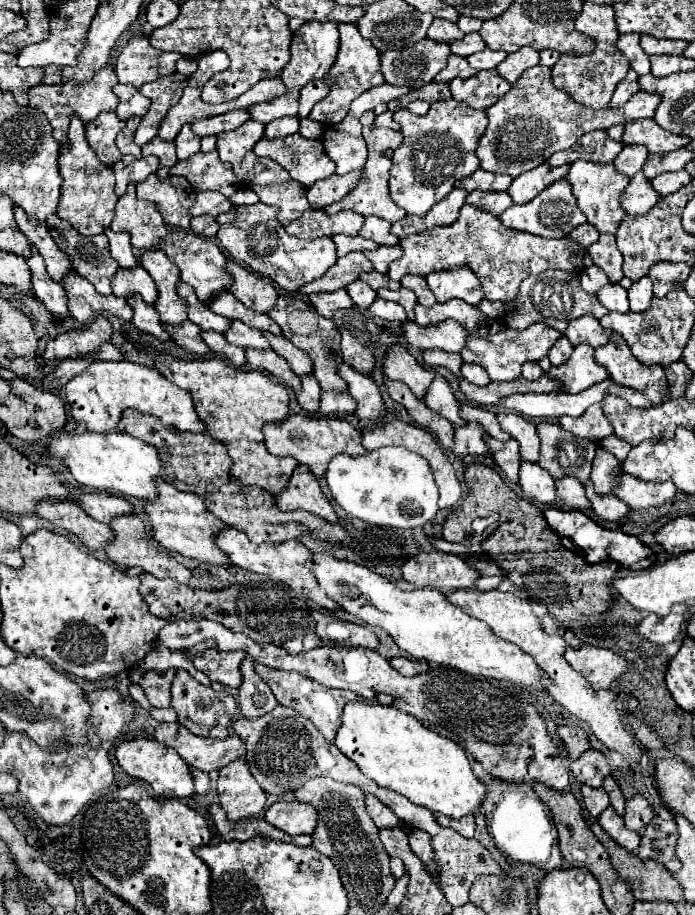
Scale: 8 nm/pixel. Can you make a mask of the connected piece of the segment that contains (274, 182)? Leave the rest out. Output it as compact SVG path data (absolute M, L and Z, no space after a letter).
M248 120L246 124L242 124L236 130L230 132L222 132L218 134L218 142L216 148L220 152L220 160L228 162L234 170L234 174L238 176L238 180L242 184L246 184L250 190L254 190L260 196L260 202L268 204L268 206L278 206L278 214L276 218L280 220L280 224L290 224L290 220L296 220L306 208L310 208L308 200L306 200L306 188L298 182L294 182L290 178L290 174L274 160L270 158L260 158L254 154L254 144L264 136L264 126L262 122L256 120Z

